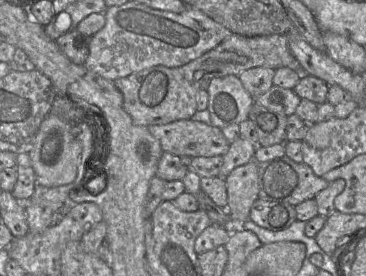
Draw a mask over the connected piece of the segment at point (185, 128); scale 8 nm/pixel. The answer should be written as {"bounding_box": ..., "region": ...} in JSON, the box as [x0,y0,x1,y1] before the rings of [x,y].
{"bounding_box":[147,119,229,159],"region":[[[192,119],[147,128],[160,142],[163,152],[181,159],[223,156],[229,149],[229,143],[220,128]]]}

